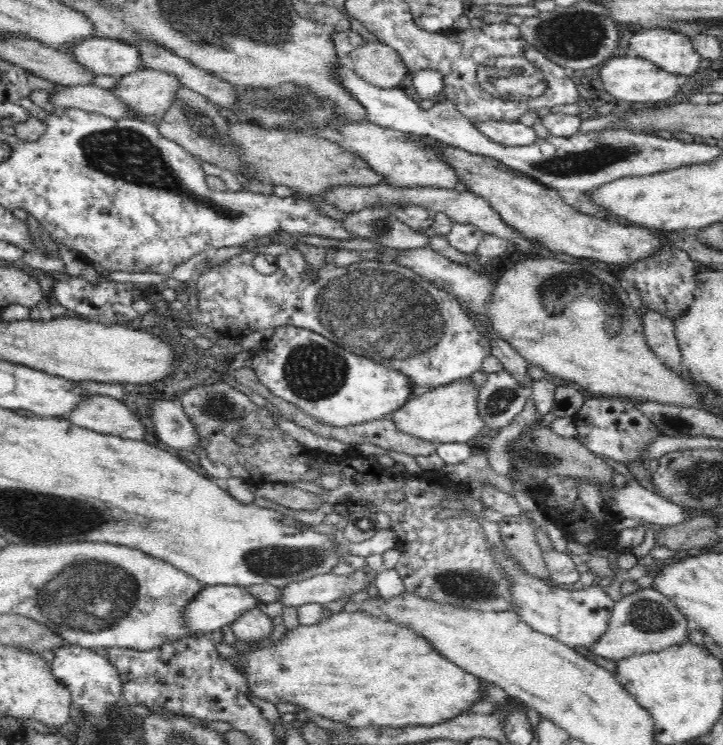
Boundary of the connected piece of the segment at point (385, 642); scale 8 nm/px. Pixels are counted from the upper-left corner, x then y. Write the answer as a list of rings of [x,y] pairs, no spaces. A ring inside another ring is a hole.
[[[343,610],[338,612],[338,614],[332,614],[330,618],[323,618],[320,622],[312,624],[312,626],[296,626],[296,628],[292,628],[292,631],[288,630],[286,636],[282,640],[278,640],[276,645],[274,642],[269,644],[268,640],[268,642],[263,642],[260,648],[256,648],[253,645],[246,652],[238,652],[238,660],[239,663],[235,662],[233,666],[238,673],[241,673],[246,678],[249,694],[253,694],[256,698],[260,698],[260,700],[269,700],[275,705],[280,704],[280,702],[290,702],[290,704],[302,706],[299,709],[304,710],[306,714],[317,714],[322,718],[351,726],[351,728],[364,728],[366,726],[374,728],[404,728],[404,726],[414,725],[434,726],[463,714],[470,705],[482,701],[480,696],[482,696],[482,682],[484,681],[456,667],[453,662],[446,660],[434,649],[434,645],[430,645],[430,641],[424,639],[416,631],[412,631],[410,627],[404,627],[404,625],[392,623],[380,619],[380,617],[374,617],[360,610],[352,613],[346,613]]]

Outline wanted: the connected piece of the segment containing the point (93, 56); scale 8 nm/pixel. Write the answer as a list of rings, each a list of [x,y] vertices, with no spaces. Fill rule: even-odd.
[[[94,37],[74,42],[65,52],[95,75],[120,78],[138,72],[142,66],[139,47],[118,39]]]

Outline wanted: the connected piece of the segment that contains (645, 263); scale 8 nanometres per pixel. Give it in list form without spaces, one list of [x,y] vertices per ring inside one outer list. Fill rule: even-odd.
[[[665,245],[645,260],[623,266],[619,279],[627,288],[639,290],[642,304],[648,306],[649,310],[666,315],[673,323],[694,302],[694,293],[697,290],[696,272],[704,267],[700,263],[694,263],[687,252],[674,245]]]

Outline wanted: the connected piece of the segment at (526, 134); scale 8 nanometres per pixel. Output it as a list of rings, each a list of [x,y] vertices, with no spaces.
[[[485,120],[476,121],[473,124],[491,142],[502,146],[530,146],[540,136],[532,127],[528,128],[520,121]]]

